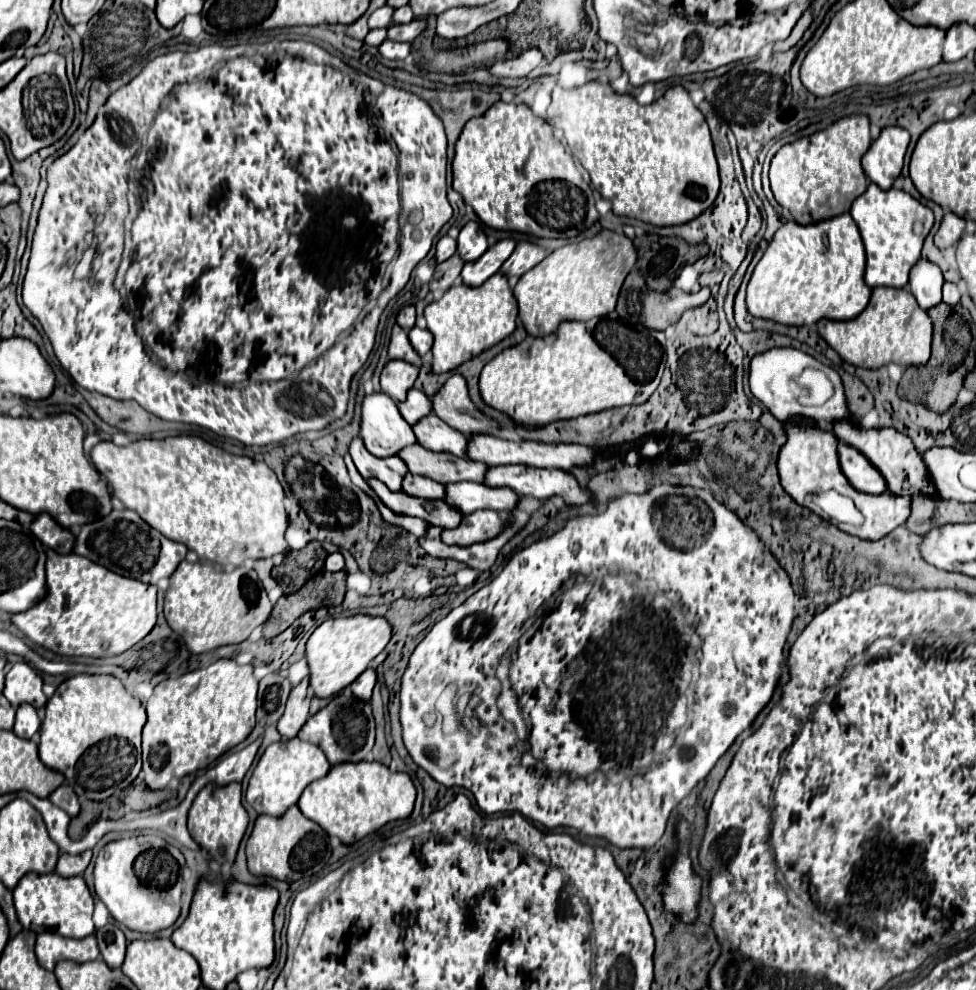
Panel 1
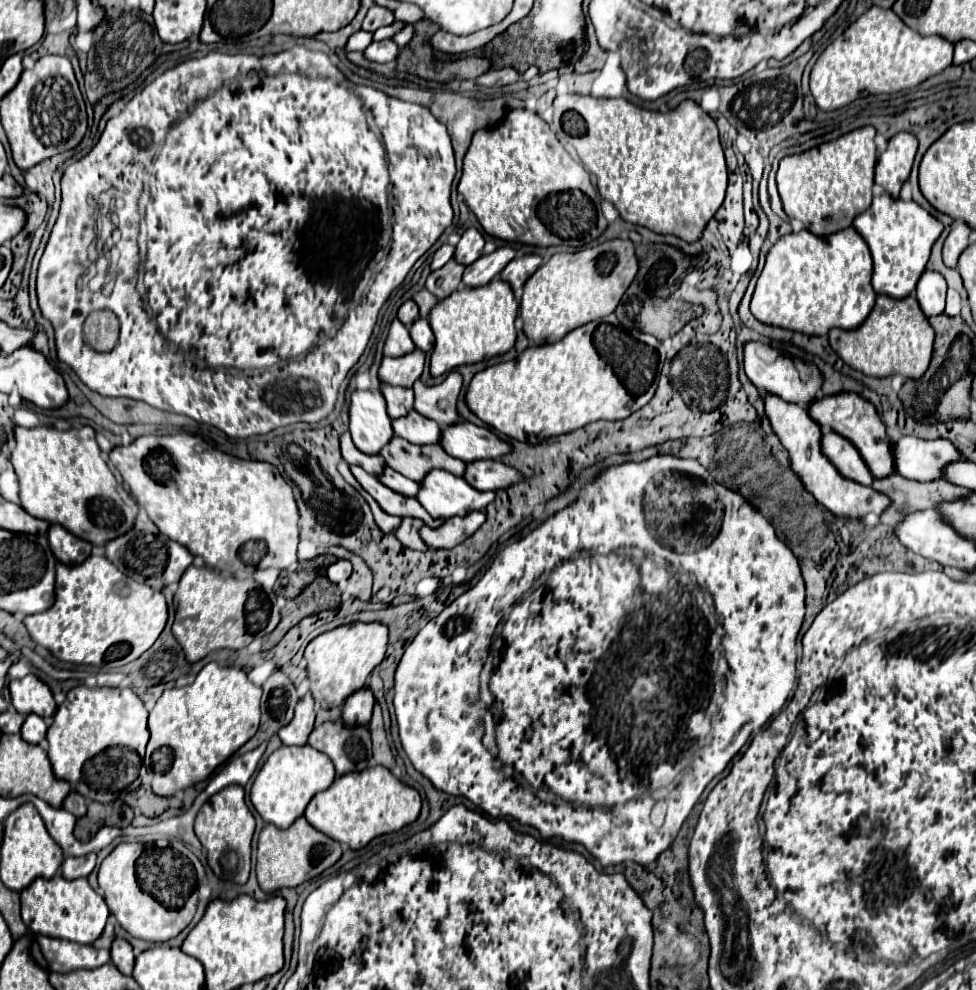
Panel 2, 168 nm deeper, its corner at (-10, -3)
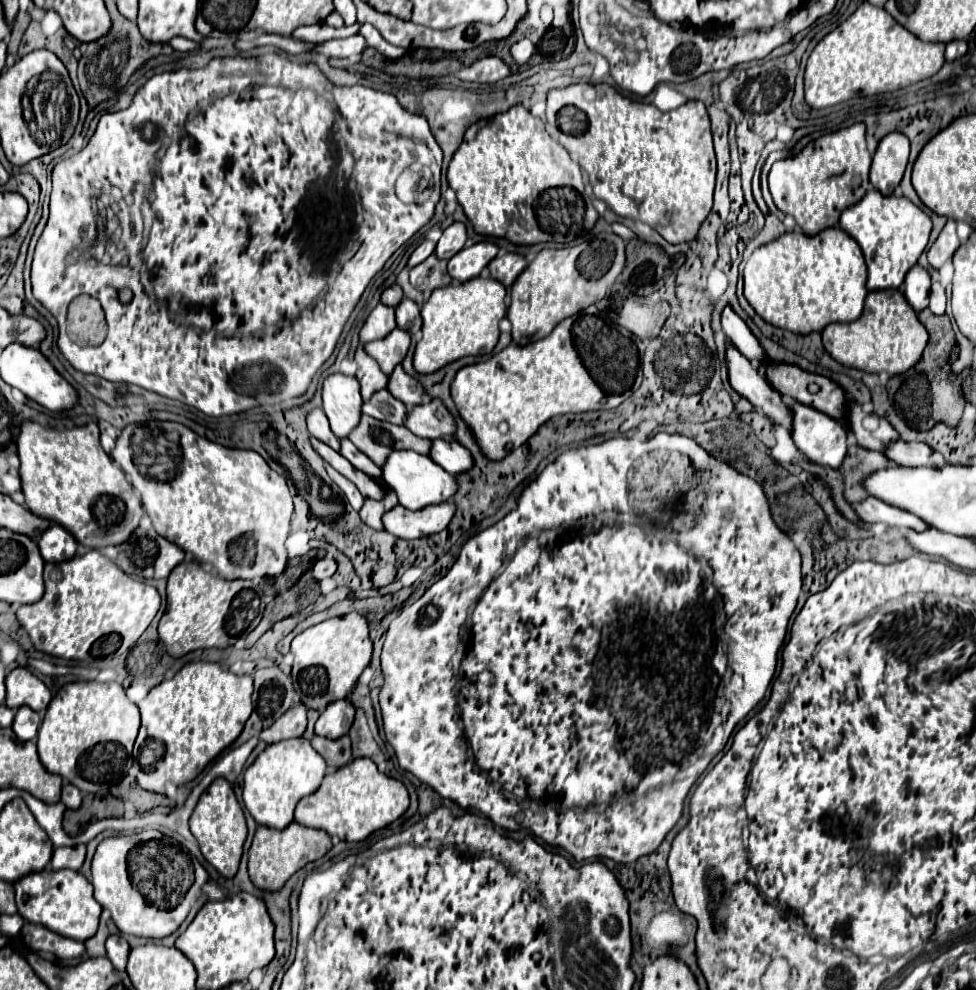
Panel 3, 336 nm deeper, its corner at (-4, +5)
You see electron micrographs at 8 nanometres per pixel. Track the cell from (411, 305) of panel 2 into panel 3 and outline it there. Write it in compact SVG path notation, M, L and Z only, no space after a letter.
M392 284L390 288L386 288L384 292L382 292L382 296L380 296L380 302L382 304L386 304L386 306L398 306L400 304L400 300L404 298L404 294L402 294L402 288L398 286L398 284Z

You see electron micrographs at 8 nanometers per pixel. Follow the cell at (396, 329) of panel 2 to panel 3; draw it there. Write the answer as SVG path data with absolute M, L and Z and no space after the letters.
M378 304L366 318L364 326L360 328L360 342L372 342L378 338L384 338L390 330L396 328L396 318L394 318L394 308Z

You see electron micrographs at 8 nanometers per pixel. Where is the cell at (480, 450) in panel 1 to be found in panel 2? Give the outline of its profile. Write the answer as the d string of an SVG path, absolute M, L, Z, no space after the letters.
M458 422L442 430L440 444L450 456L464 462L500 460L512 452L512 444L498 438L488 428L480 428L470 422Z

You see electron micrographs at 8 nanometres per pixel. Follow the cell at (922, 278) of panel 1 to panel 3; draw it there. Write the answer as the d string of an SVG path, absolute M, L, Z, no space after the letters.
M914 266L904 280L904 296L908 304L920 312L928 306L928 292L930 292L930 276L922 266Z

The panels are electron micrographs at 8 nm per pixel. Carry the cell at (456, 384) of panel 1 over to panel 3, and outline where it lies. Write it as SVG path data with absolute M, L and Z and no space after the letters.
M398 364L396 368L394 368L394 372L388 376L388 386L386 386L386 390L396 398L396 400L400 400L406 408L412 408L412 406L416 406L416 404L420 404L422 400L422 394L424 394L424 388L420 386L420 382L418 380L414 380L412 376L408 376L404 370L402 370L402 366Z

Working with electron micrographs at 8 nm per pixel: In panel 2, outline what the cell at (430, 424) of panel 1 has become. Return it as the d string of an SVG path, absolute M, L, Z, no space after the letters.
M410 412L408 416L404 418L398 418L392 422L394 426L394 432L396 436L412 442L412 444L438 444L440 442L440 434L442 434L442 428L424 418L422 414L416 414L416 412Z

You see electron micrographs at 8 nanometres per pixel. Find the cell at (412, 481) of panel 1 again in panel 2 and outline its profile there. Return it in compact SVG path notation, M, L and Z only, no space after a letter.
M392 468L384 470L384 474L380 476L380 482L384 482L388 488L392 488L394 492L404 494L404 496L416 498L416 494L420 492L420 484L418 482L412 482L410 478L404 478L402 474L396 474L396 470L392 470Z

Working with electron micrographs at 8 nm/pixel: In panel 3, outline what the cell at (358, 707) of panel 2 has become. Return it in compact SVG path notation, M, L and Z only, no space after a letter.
M336 700L332 702L318 718L314 726L314 734L330 740L338 740L348 734L352 722L354 722L354 706L350 700Z

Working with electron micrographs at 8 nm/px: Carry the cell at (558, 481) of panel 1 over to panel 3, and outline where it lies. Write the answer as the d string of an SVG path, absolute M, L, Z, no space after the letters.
M434 440L430 442L430 454L436 464L440 464L450 474L460 474L472 468L470 452L454 440Z

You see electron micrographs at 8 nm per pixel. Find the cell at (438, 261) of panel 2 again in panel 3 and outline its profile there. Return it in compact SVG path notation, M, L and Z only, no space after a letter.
M424 240L422 244L418 244L416 246L416 250L410 254L410 258L408 258L408 266L412 268L412 266L416 266L416 264L420 264L420 262L424 262L432 252L434 252L434 242L430 242L430 240Z

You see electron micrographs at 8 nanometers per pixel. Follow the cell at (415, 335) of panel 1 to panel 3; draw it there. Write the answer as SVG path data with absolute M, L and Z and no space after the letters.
M404 298L398 306L396 306L396 322L398 322L398 328L414 334L420 330L422 326L422 320L420 320L420 308L414 300L410 298Z

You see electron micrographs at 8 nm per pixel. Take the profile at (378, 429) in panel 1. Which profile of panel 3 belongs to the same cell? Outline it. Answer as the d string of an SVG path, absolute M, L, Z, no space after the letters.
M330 374L322 382L322 410L330 422L330 430L338 438L346 438L360 420L360 384L354 376Z

